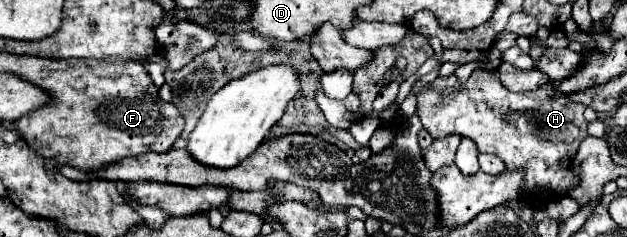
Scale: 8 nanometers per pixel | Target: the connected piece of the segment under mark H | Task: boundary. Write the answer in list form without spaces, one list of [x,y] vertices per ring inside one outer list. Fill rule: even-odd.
[[[474,70],[468,82],[464,84],[458,84],[454,74],[448,78],[436,78],[430,86],[424,86],[418,92],[418,116],[424,128],[430,132],[430,136],[432,138],[444,138],[450,134],[468,136],[476,142],[480,152],[498,156],[506,164],[506,170],[524,170],[520,194],[524,198],[528,196],[534,208],[538,206],[542,208],[552,198],[552,194],[556,198],[562,198],[578,186],[578,176],[572,172],[572,168],[562,166],[562,158],[574,156],[582,138],[586,138],[586,118],[582,116],[582,112],[584,112],[582,104],[572,104],[564,94],[554,94],[552,82],[546,82],[530,92],[512,92],[500,82],[496,70]]]

